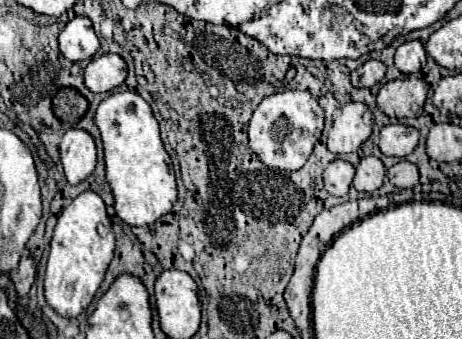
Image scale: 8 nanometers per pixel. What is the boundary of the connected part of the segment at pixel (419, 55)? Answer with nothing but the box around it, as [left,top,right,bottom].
[395,40,427,74]

